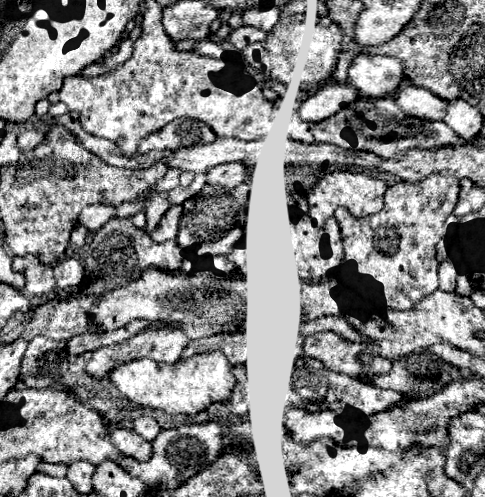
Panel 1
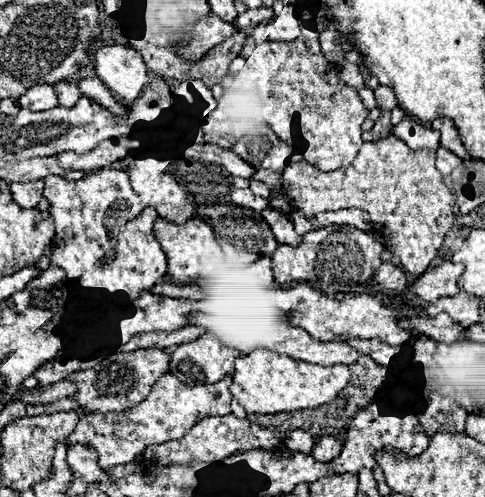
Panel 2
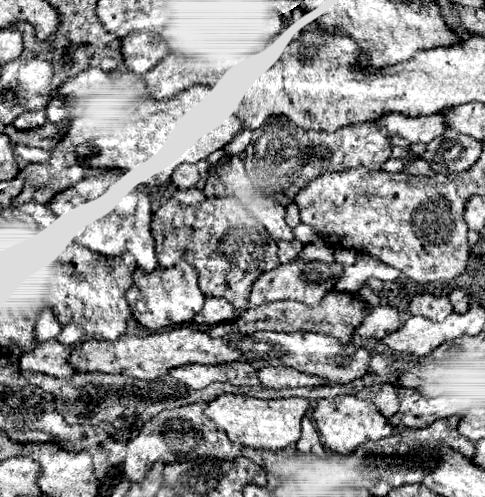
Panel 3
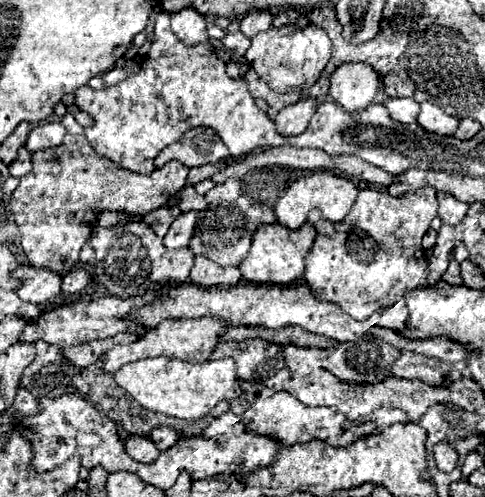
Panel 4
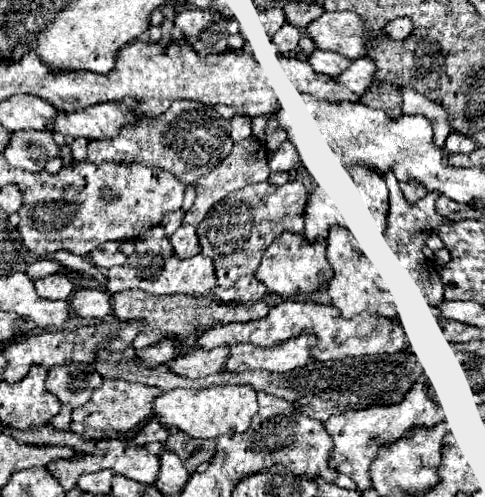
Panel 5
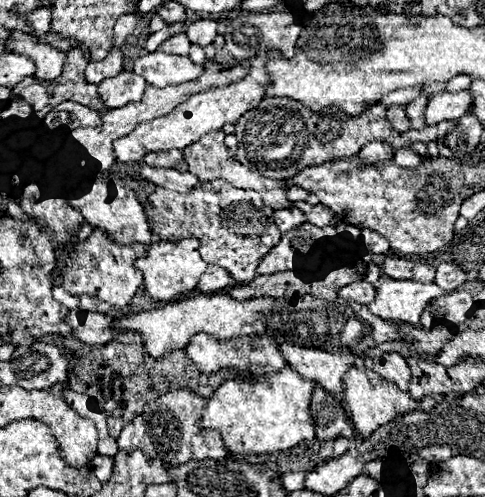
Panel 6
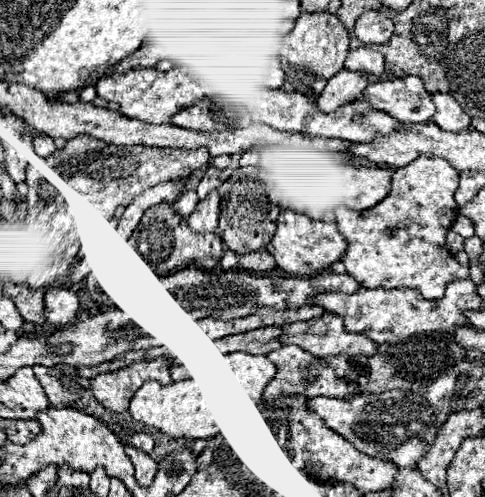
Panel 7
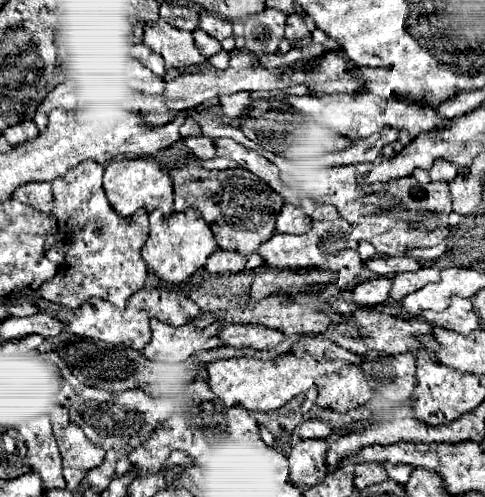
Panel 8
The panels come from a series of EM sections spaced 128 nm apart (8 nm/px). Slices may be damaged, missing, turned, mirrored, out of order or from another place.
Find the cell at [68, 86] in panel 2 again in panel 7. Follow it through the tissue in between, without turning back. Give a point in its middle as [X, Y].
[404, 98]

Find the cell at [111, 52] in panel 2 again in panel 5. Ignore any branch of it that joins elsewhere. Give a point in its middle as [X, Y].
[325, 63]

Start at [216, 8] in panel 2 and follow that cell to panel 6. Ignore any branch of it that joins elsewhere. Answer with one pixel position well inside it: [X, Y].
[201, 33]

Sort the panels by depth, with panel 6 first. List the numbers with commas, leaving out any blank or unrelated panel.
6, 3, 5, 8, 7, 1, 4, 2

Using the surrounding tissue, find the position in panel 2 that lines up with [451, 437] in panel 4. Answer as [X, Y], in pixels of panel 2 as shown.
[36, 457]

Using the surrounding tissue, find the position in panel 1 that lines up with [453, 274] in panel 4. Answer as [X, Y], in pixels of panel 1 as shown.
[446, 283]

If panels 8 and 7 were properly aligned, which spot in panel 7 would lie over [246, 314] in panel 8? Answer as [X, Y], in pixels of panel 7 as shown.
[235, 321]

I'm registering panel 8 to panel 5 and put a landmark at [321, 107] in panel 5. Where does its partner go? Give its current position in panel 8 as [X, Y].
[166, 107]

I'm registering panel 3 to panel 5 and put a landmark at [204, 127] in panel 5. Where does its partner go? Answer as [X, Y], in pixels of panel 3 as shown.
[267, 142]

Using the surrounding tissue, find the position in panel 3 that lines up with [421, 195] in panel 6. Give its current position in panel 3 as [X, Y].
[421, 210]

